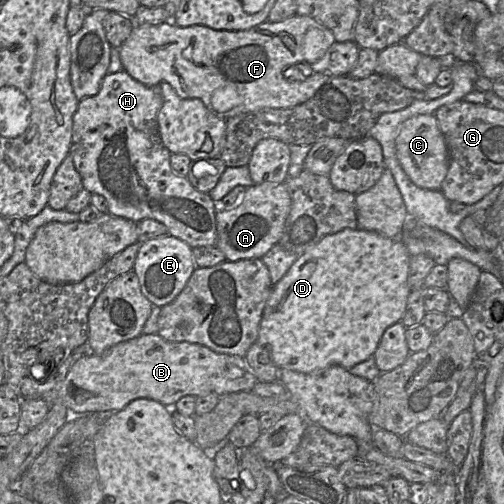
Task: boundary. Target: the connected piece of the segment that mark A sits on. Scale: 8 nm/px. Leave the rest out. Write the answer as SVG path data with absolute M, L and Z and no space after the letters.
M286 183L253 184L245 189L232 209L216 213L216 247L228 261L262 258L282 237L291 209L291 197Z

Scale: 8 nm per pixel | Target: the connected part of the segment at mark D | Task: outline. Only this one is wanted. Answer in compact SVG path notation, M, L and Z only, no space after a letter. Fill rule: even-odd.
M345 229L335 234L324 236L319 242L299 255L287 273L273 285L269 298L264 307L256 342L267 348L276 367L300 373L312 373L333 365L350 370L355 365L366 361L374 355L384 331L397 322L401 322L411 293L407 279L411 255L400 239L387 238L373 231L362 229Z

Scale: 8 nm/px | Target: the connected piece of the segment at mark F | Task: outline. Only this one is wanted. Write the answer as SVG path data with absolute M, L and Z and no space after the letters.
M293 15L281 22L266 21L244 31L214 30L203 25L178 27L173 21L159 25L135 24L131 34L118 49L123 70L145 86L169 83L181 98L200 99L208 110L213 111L211 97L221 87L233 87L243 97L243 102L226 112L213 112L227 120L230 117L262 109L291 108L306 102L331 78L327 72L314 73L304 80L291 80L290 67L319 61L336 42L333 33L314 19Z

